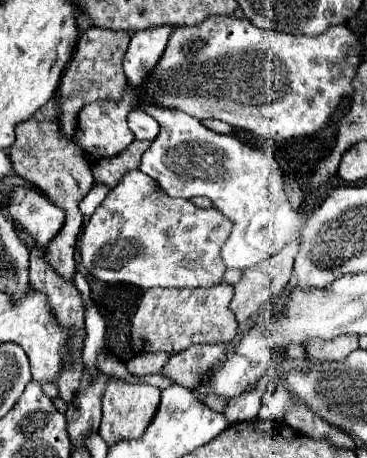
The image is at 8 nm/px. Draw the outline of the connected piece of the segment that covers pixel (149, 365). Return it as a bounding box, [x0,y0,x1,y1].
[126,353,168,377]

